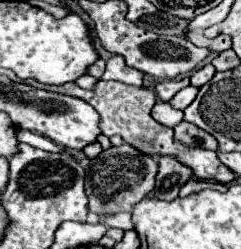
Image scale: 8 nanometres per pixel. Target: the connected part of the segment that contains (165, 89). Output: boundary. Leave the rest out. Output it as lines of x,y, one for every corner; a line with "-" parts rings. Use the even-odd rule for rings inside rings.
188,77
178,79
178,81
162,81
162,83
156,85
156,97
160,101
170,101
186,85
188,85

